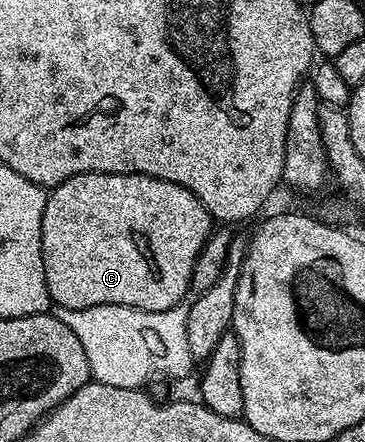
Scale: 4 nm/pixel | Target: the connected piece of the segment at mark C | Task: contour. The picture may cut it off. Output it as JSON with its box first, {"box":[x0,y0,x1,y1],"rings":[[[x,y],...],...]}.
{"box":[42,172,212,312],"rings":[[[111,172],[76,174],[49,189],[44,206],[42,253],[44,254],[44,278],[50,291],[50,299],[55,305],[58,303],[60,307],[71,308],[74,312],[80,311],[81,308],[92,310],[96,306],[104,306],[105,304],[119,304],[120,306],[139,308],[149,312],[168,310],[187,299],[190,292],[192,268],[196,266],[196,258],[211,231],[212,217],[210,211],[202,205],[200,198],[196,198],[196,194],[184,190],[184,186],[176,186],[176,182],[168,182],[144,174],[112,174]]]}

